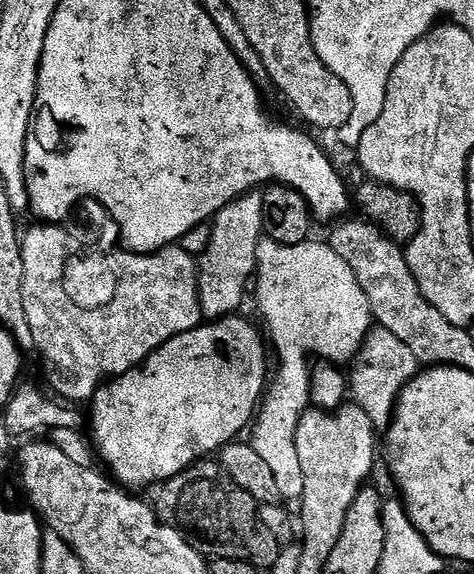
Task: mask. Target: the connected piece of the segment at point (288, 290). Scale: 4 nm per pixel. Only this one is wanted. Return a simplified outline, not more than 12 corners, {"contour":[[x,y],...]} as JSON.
{"contour":[[260,238],[253,298],[279,353],[249,445],[302,499],[297,424],[311,366],[350,363],[373,328],[326,241]]}

